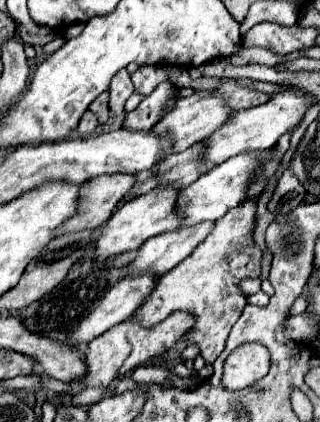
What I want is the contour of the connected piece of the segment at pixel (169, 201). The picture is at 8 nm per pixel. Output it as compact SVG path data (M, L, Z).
M172 185L168 187L156 187L136 199L126 201L110 219L108 223L102 227L102 235L96 243L96 259L106 259L106 257L114 257L132 249L138 249L146 239L166 233L166 231L174 231L182 225L182 217L178 215L178 195L182 193L182 189L176 189Z

